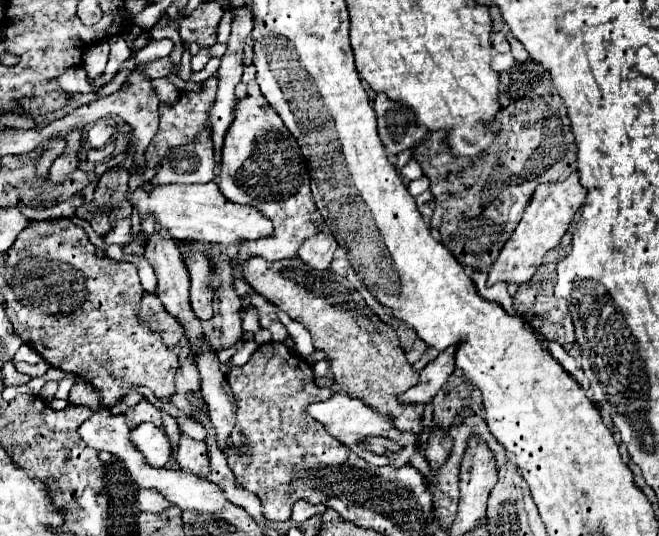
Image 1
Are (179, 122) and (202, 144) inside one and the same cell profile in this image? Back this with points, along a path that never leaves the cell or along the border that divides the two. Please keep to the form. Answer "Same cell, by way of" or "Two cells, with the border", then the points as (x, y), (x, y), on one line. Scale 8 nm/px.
Two cells, with the border (155, 168), (162, 161), (162, 158), (169, 154), (171, 149), (192, 142), (196, 138), (196, 134), (199, 134), (200, 130), (204, 129), (208, 120)

